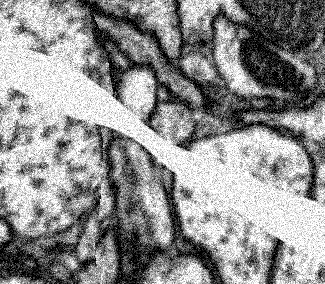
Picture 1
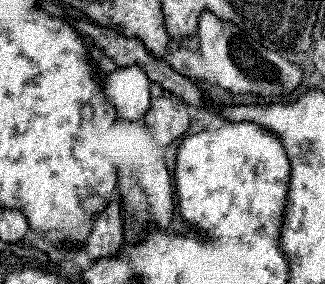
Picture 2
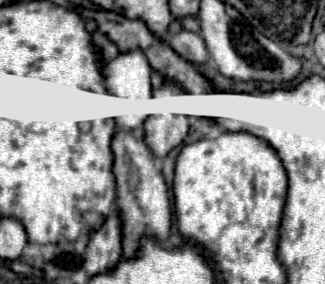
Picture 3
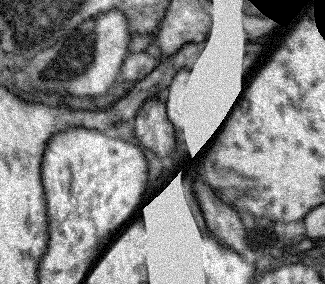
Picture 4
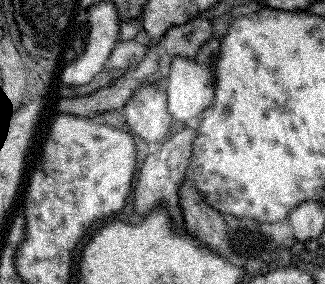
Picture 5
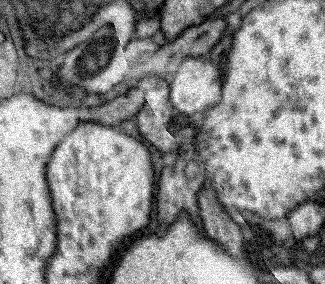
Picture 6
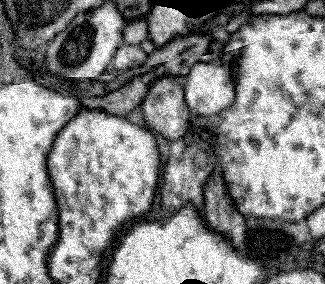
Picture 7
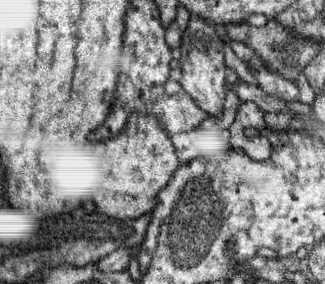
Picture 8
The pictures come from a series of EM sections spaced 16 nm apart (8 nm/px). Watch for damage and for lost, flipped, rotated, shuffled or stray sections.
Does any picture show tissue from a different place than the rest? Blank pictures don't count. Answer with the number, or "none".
8

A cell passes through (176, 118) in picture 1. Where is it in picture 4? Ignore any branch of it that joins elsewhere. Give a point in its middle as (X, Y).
(152, 126)

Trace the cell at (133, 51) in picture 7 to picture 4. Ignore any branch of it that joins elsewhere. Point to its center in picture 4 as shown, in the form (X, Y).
(137, 67)

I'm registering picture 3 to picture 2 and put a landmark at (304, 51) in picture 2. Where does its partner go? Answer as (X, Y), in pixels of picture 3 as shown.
(305, 44)

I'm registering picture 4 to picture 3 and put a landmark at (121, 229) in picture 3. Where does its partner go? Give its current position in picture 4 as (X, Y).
(199, 202)

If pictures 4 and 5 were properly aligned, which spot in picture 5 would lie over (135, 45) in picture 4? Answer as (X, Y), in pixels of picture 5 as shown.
(123, 35)

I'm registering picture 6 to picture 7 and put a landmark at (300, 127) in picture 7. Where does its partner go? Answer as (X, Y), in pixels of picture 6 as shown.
(283, 123)

